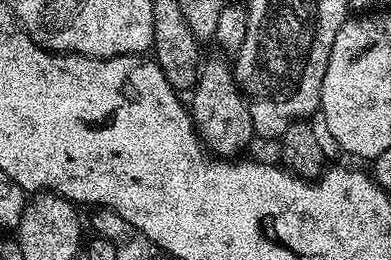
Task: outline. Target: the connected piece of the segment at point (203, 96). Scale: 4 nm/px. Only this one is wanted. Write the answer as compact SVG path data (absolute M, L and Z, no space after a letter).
M224 59L203 60L200 68L200 80L190 92L190 114L200 135L200 142L213 156L236 157L248 147L248 142L254 139L256 130L250 117L248 100L236 81L235 70Z

